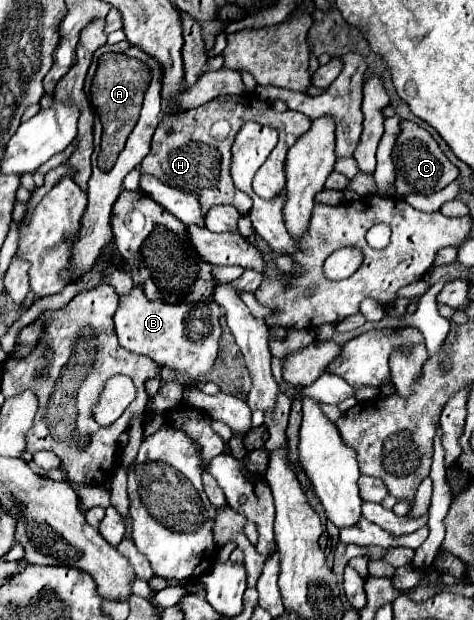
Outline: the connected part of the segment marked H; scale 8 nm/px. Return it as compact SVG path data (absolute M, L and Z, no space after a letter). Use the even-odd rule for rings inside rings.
M233 95L233 97L217 97L209 103L181 111L175 115L165 115L153 135L153 145L149 155L141 161L141 173L153 175L169 187L187 191L195 195L201 203L201 211L207 213L213 205L233 205L243 215L251 211L252 200L239 189L235 189L231 173L229 173L229 147L239 131L239 125L245 121L259 121L271 125L279 131L279 143L273 149L267 163L255 175L255 193L263 199L273 199L285 189L285 155L287 149L297 141L301 133L305 133L311 125L311 119L297 113L285 111L277 113L267 101L257 99L255 95ZM173 129L169 135L167 131Z

